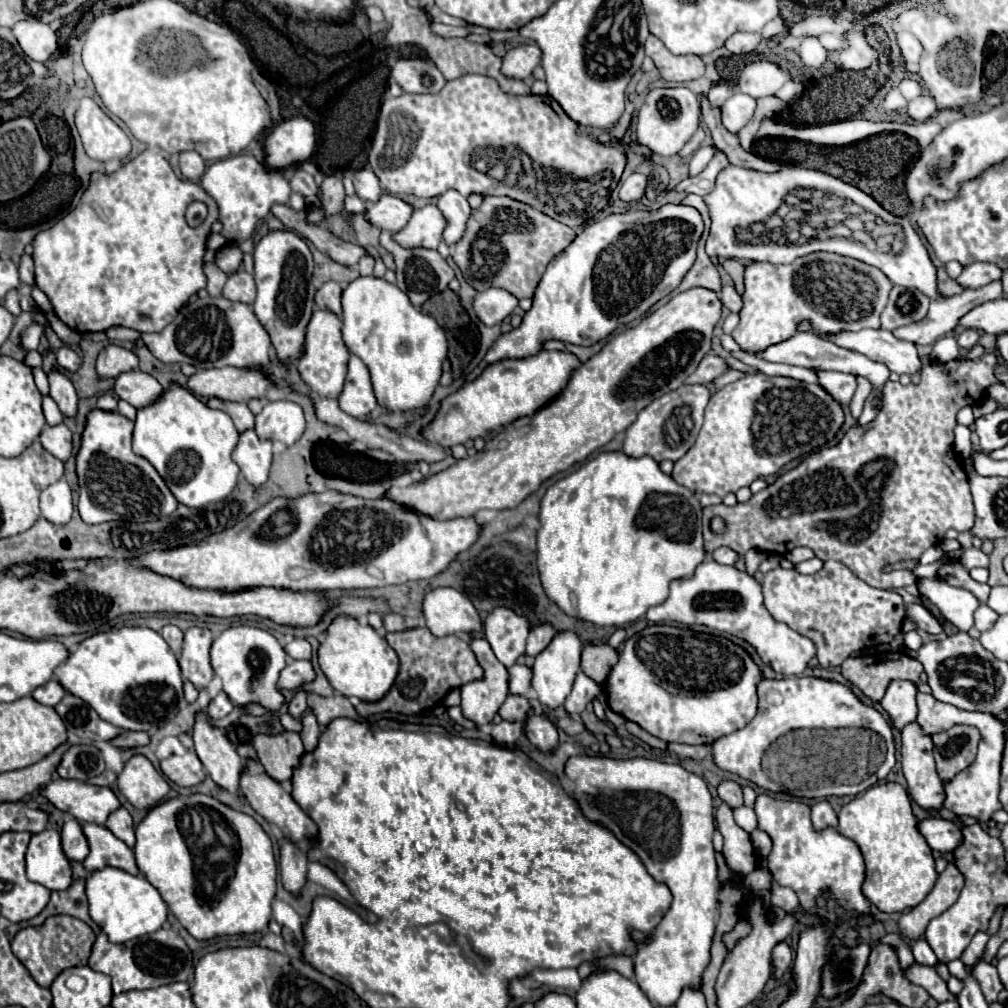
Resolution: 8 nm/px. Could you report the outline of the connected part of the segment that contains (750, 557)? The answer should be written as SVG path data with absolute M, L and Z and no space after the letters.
M751 549L746 553L746 571L749 575L754 576L758 570L759 561L757 559L764 559L765 553L759 550Z

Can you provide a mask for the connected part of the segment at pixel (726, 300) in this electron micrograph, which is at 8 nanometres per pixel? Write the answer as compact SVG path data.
M732 284L722 286L722 290L720 290L720 300L722 300L722 304L728 306L732 312L738 312L738 310L742 308L742 298L740 298L740 294L736 292L736 288L734 288Z

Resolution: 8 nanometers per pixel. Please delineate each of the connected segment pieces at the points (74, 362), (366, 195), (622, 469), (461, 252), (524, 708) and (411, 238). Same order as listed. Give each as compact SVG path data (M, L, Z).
M60 346L56 350L56 360L62 368L66 368L68 372L76 372L80 366L80 356L78 352L74 352L70 346Z
M368 166L354 172L354 188L364 202L376 202L382 194L380 180L376 180L376 174Z
M602 452L602 454L598 454L596 458L582 464L576 472L568 474L568 478L558 480L556 484L552 484L546 490L546 494L542 498L542 504L540 504L538 518L540 518L542 526L538 530L536 566L538 566L538 572L540 572L540 580L544 584L544 590L568 616L576 616L576 618L588 620L592 624L598 624L598 626L624 626L624 624L630 624L630 622L638 620L640 616L646 614L646 610L650 606L656 606L656 604L664 602L668 598L672 580L692 576L696 566L706 556L704 546L702 546L702 506L698 502L698 496L692 490L688 490L686 486L678 484L672 476L664 474L660 470L658 462L652 456L632 458L632 456L626 456L624 452Z
M484 196L482 206L472 210L464 236L452 246L452 258L454 258L456 266L462 270L464 280L478 292L488 290L488 288L502 288L516 298L532 298L532 294L546 270L546 264L556 254L560 254L566 246L570 246L570 242L574 238L576 238L576 232L572 228L542 214L540 210L536 210L524 202L518 202L508 196Z
M510 694L504 704L500 706L500 716L504 720L520 720L524 722L526 720L526 714L530 710L530 702L526 696L520 696L520 694Z
M426 204L424 208L418 208L412 214L406 228L394 234L394 240L406 248L412 248L412 246L438 248L446 226L448 226L448 220L440 212L440 208L434 204Z

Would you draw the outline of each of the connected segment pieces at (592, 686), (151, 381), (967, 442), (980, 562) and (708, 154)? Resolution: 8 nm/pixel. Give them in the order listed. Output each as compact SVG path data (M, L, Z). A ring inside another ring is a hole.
M578 672L572 692L568 694L568 698L564 702L564 708L570 714L574 714L574 712L580 714L594 698L598 698L598 684L592 678L588 678L584 672Z
M130 370L114 378L114 392L134 408L142 408L144 404L152 404L152 400L160 396L162 386L150 374L142 370Z
M958 426L954 429L954 450L962 460L970 457L973 447L971 442L971 431L966 426Z
M962 548L962 554L958 558L958 562L966 568L966 570L972 570L976 566L988 566L988 556L980 550L980 548Z
M704 146L704 148L694 152L694 156L692 156L694 158L694 176L698 176L708 166L714 152L716 152L716 148L712 148L712 146Z

